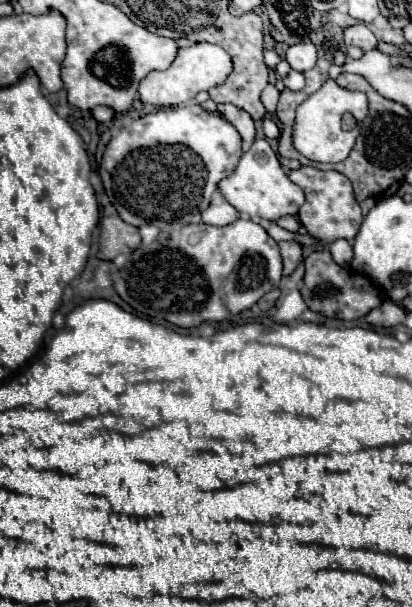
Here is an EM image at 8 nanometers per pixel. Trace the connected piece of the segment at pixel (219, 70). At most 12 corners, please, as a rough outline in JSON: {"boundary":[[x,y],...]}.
{"boundary":[[217,44],[181,48],[167,70],[149,72],[139,100],[187,104],[231,72]]}

